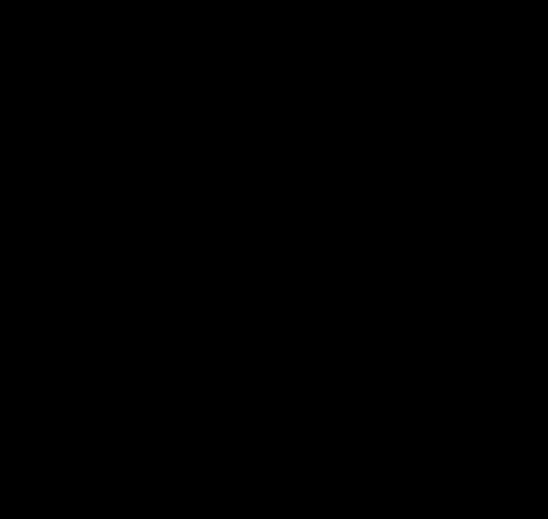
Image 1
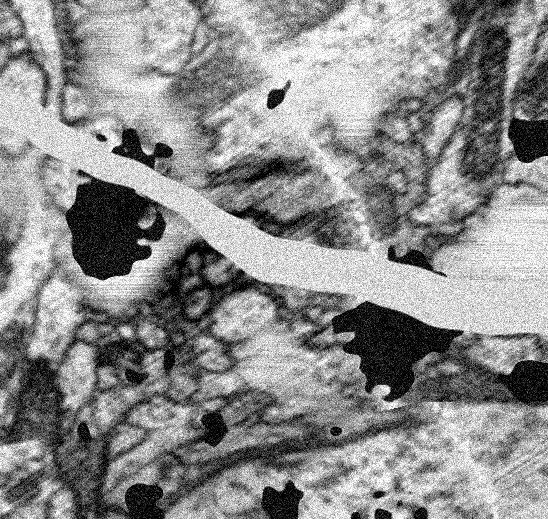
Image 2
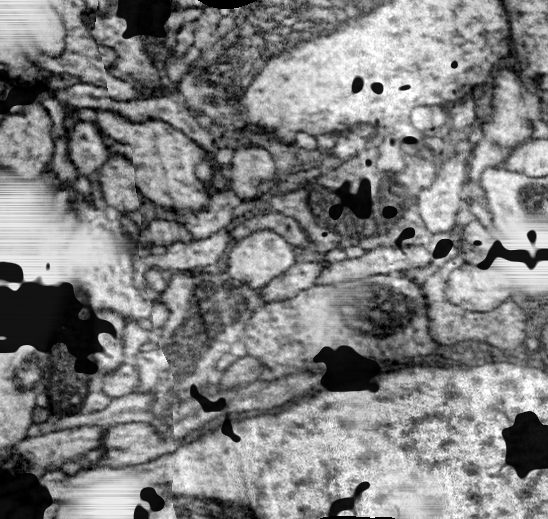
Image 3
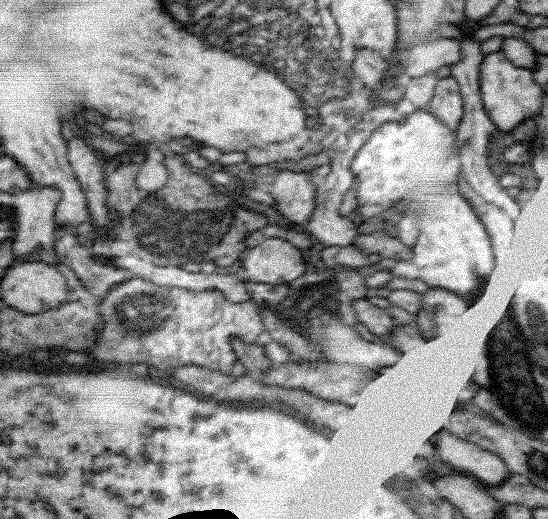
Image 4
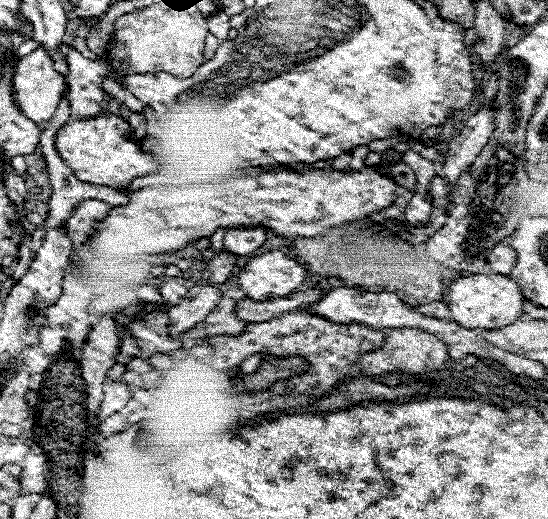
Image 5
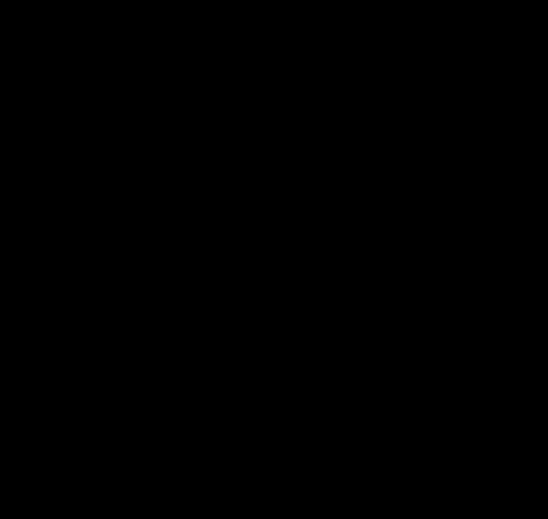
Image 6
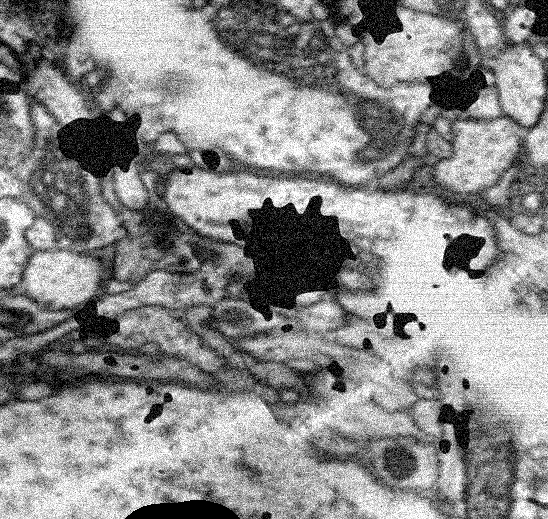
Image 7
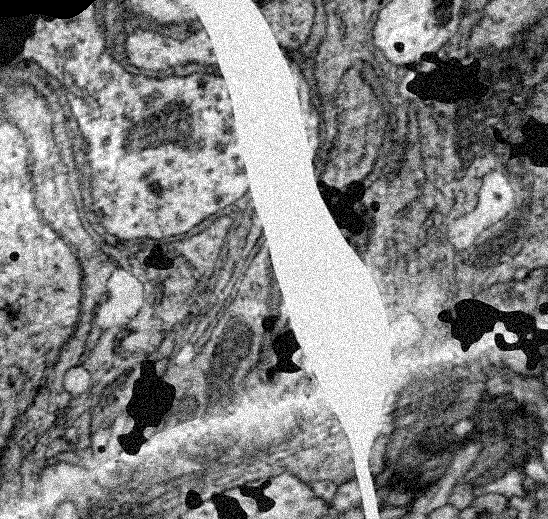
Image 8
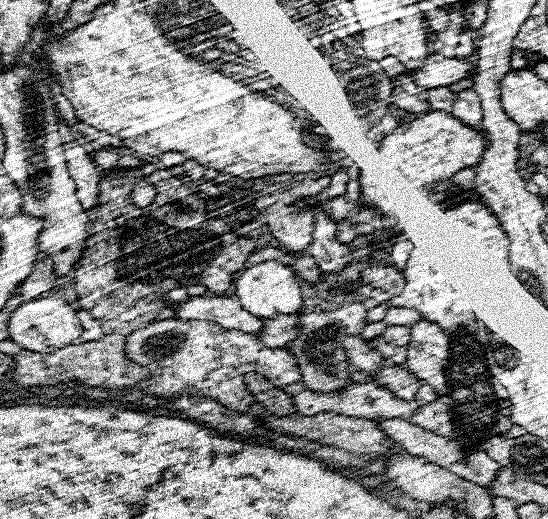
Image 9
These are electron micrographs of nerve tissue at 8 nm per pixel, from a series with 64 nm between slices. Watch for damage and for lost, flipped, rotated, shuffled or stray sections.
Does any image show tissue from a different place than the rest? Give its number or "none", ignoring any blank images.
8

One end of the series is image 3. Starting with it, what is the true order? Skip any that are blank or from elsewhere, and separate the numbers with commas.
3, 4, 9, 2, 5, 7

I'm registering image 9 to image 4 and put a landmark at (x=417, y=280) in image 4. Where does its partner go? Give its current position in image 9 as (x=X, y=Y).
(x=406, y=311)

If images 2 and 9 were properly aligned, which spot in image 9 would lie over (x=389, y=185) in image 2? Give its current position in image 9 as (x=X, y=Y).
(x=128, y=225)

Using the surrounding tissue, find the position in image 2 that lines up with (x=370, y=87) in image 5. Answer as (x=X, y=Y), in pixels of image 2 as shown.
(x=347, y=62)

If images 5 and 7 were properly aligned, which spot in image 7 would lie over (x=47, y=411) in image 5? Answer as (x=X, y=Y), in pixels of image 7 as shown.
(x=500, y=433)

